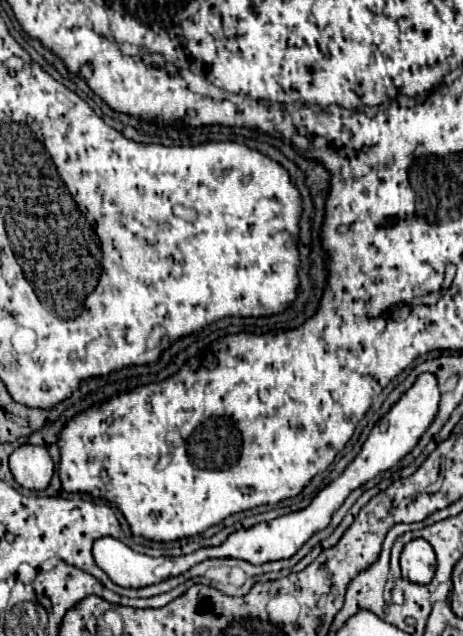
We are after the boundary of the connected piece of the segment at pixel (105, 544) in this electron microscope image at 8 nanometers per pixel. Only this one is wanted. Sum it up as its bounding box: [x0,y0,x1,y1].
[92,537,156,587]

